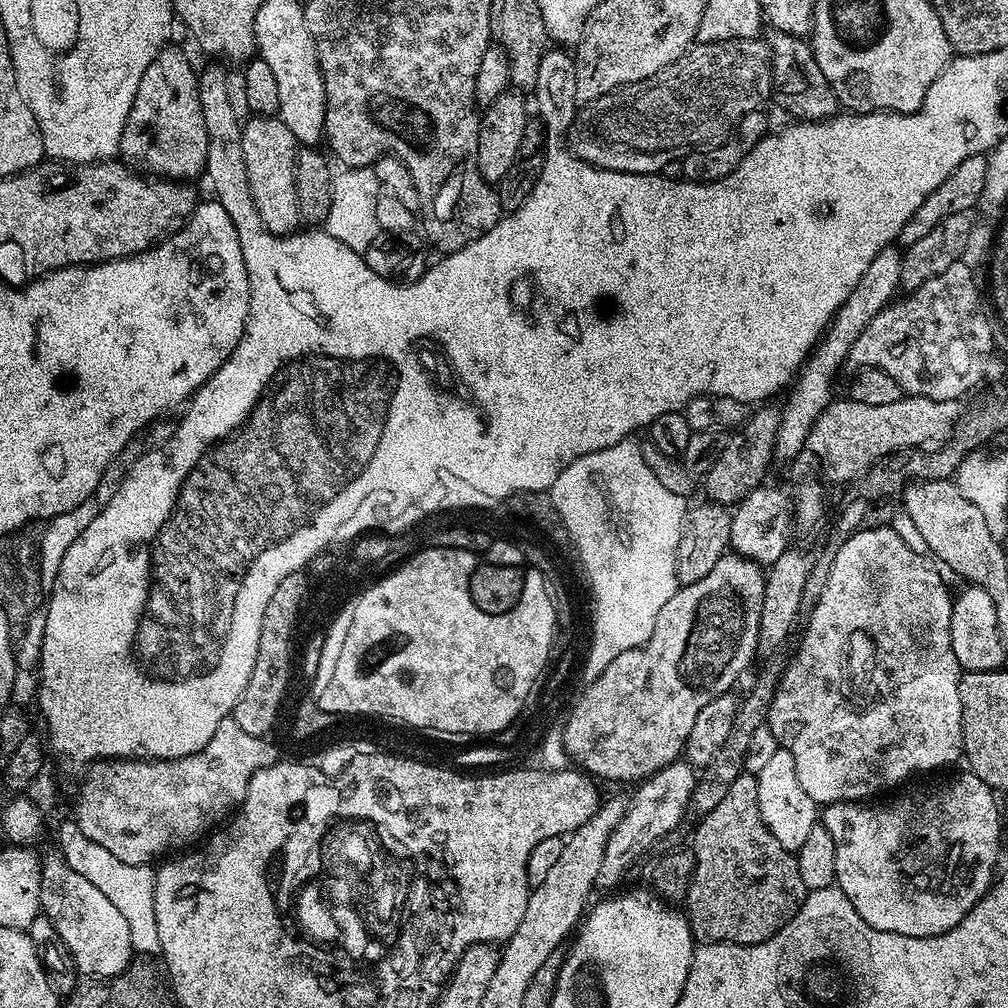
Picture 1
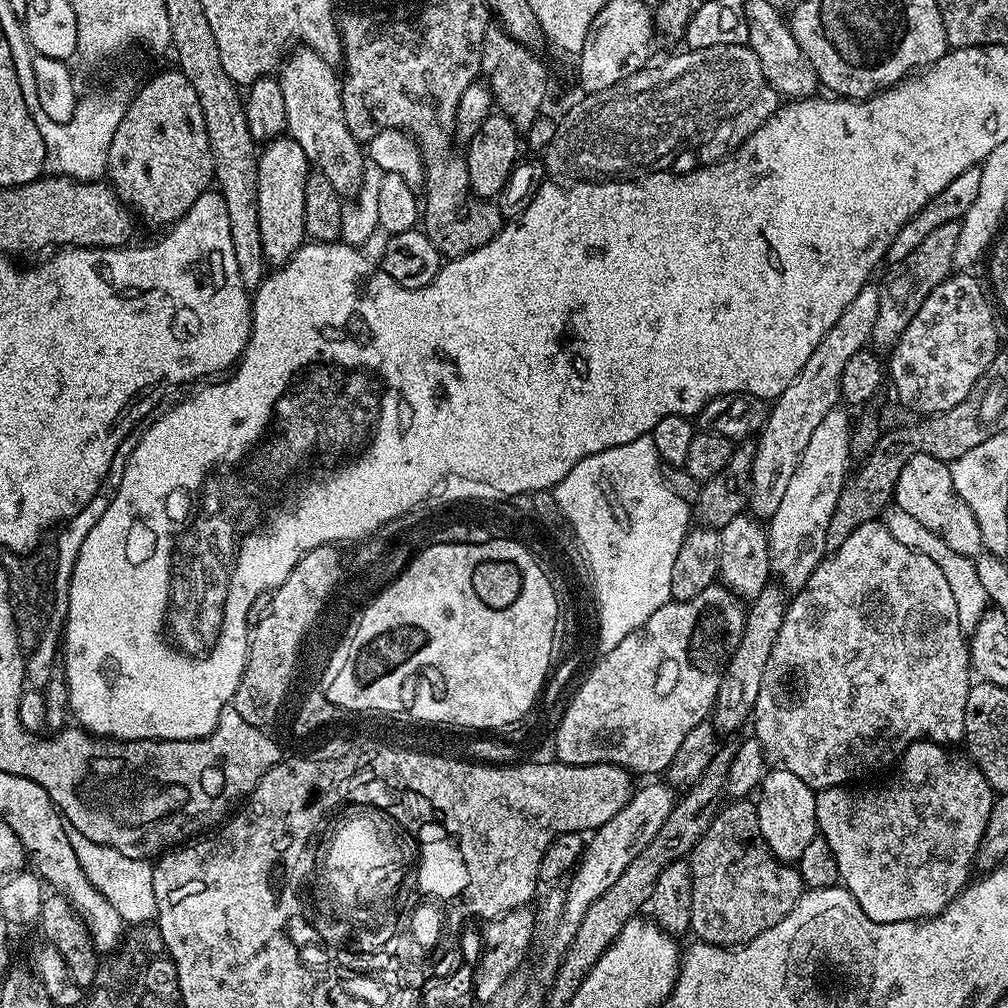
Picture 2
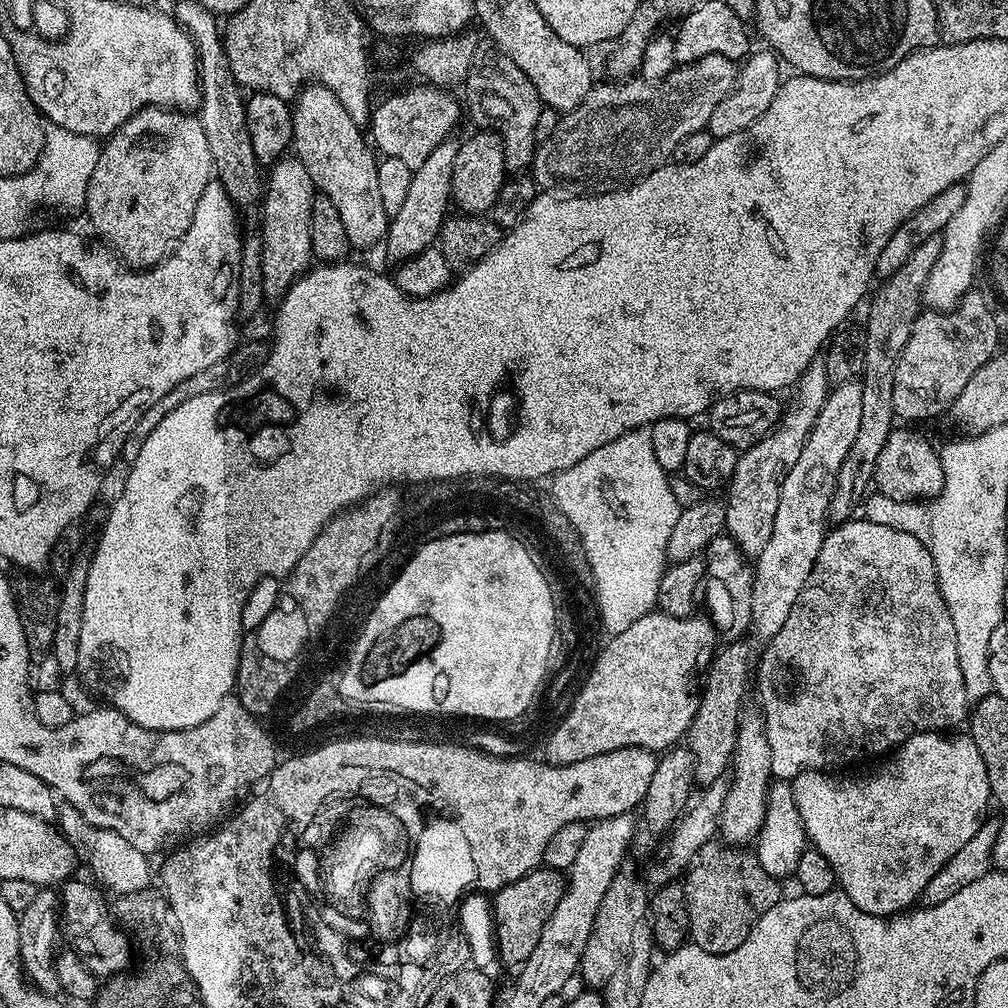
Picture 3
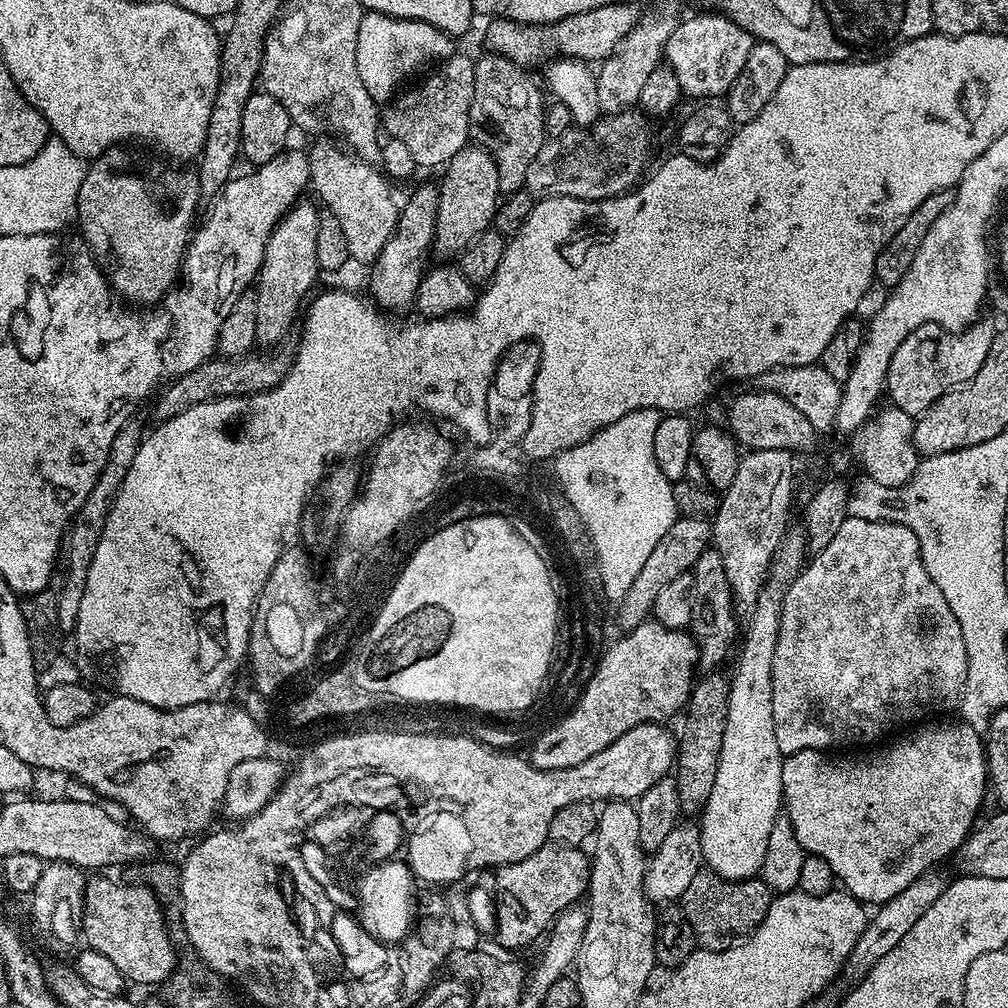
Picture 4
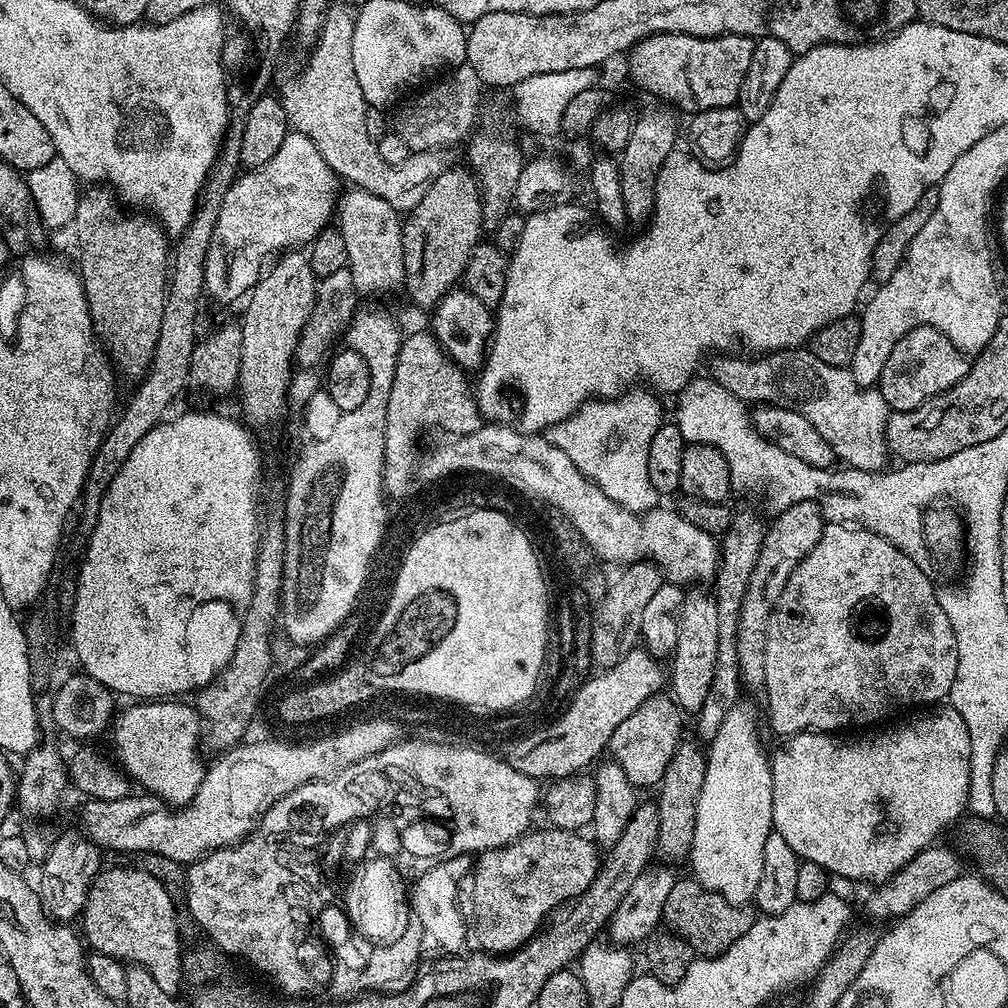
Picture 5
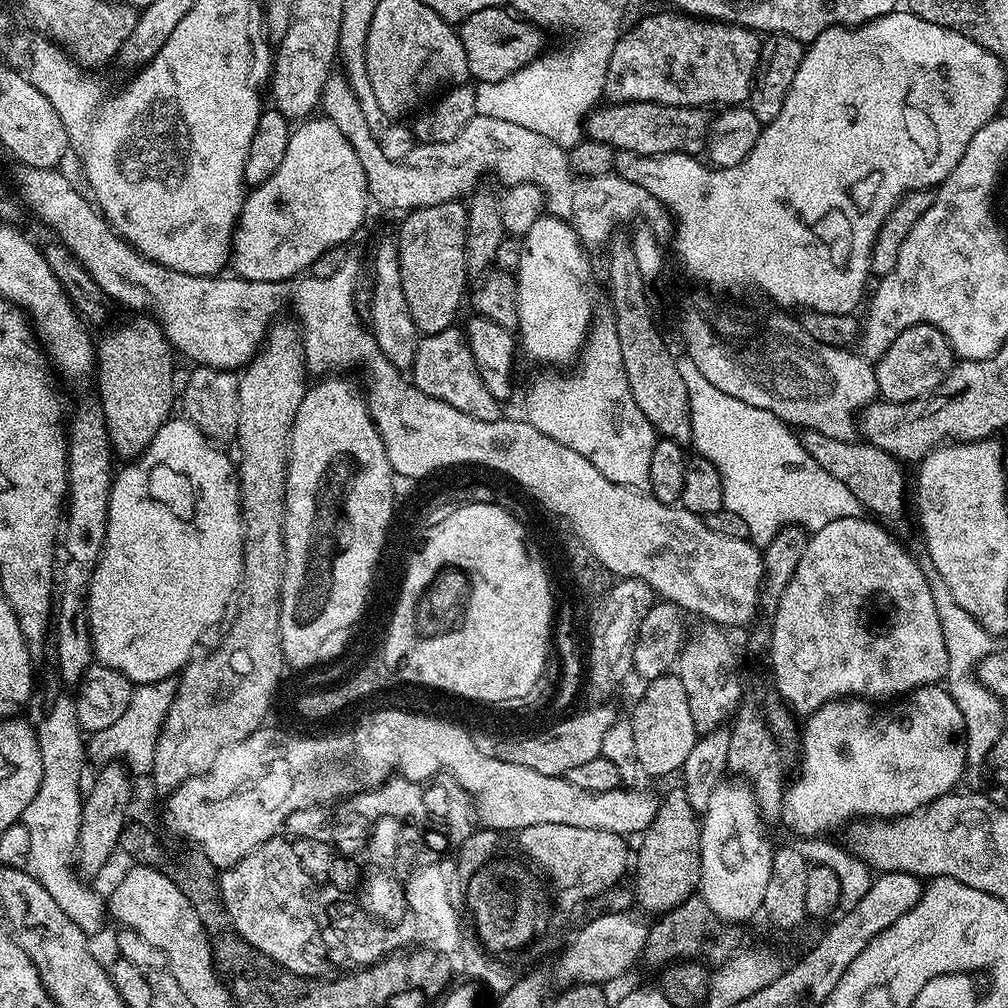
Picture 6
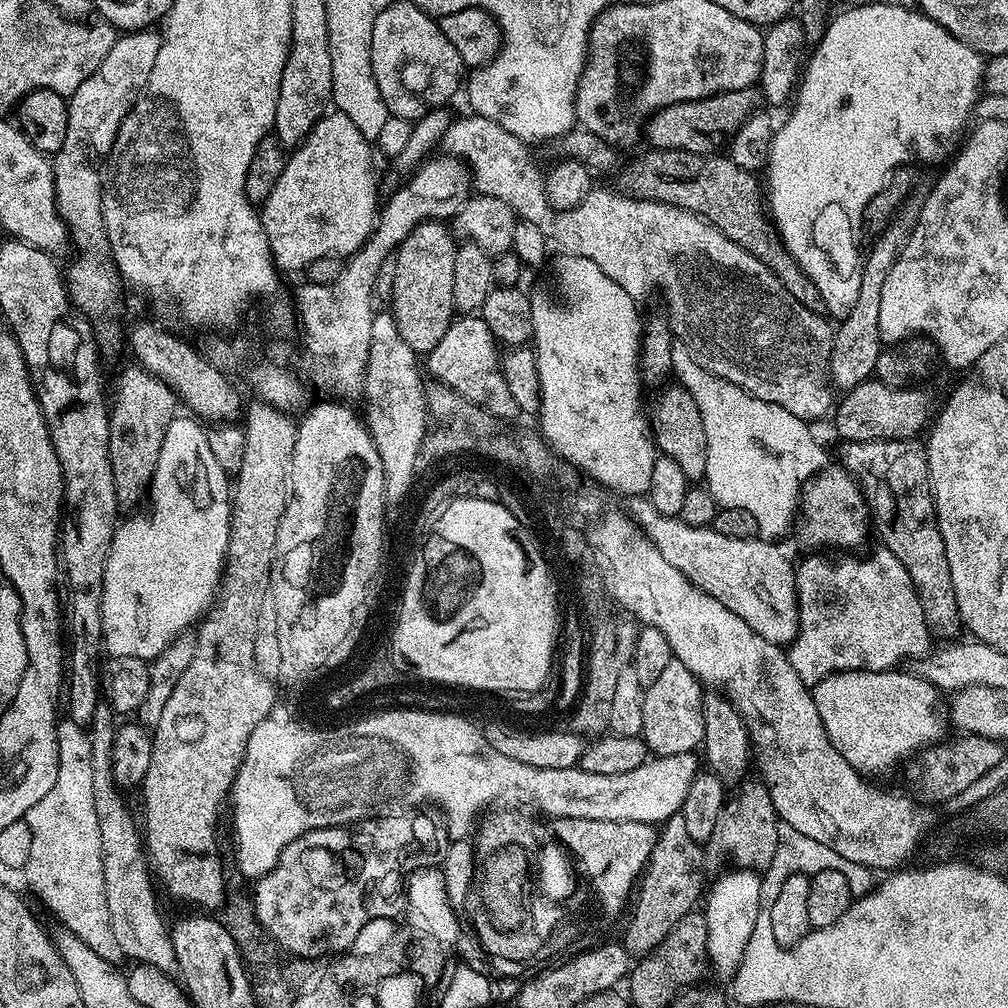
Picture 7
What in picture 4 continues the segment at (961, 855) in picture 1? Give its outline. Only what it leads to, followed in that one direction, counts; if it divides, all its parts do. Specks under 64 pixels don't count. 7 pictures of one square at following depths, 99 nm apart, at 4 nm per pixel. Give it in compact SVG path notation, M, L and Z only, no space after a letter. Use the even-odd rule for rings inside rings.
M944 718L939 722L921 723L909 731L913 731L909 736L894 741L889 748L884 748L881 752L874 753L873 756L829 754L827 751L815 748L814 750L795 752L793 756L784 757L784 765L782 766L782 790L784 791L782 808L788 821L794 826L794 834L798 838L798 842L807 855L823 858L830 865L830 870L834 870L843 891L852 895L861 905L883 906L890 898L894 898L894 894L902 894L902 890L906 890L906 886L910 886L910 882L914 882L914 878L918 878L924 872L933 871L939 865L936 864L939 860L944 860L947 856L949 859L960 847L960 843L964 841L968 833L973 831L974 825L977 823L976 815L979 814L980 807L984 804L984 788L986 792L986 785L989 783L984 742L981 733L975 732L963 718L948 719L952 718Z

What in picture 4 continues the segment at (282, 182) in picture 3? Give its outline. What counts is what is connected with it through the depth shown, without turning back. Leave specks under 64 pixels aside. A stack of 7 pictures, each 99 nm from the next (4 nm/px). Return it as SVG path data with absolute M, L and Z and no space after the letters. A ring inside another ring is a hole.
M297 203L296 207L277 224L266 242L266 250L260 263L260 273L254 281L254 291L258 302L256 344L260 346L262 344L276 346L283 341L280 339L291 330L296 315L299 312L301 315L302 305L309 299L308 291L315 286L316 276L318 277L320 272L318 266L320 212L315 203L314 205L304 203Z

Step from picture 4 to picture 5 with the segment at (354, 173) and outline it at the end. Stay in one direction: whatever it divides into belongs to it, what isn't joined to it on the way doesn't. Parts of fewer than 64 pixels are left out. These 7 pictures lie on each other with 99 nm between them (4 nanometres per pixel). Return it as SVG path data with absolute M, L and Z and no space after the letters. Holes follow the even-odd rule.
M349 187L338 200L338 227L346 238L346 254L352 281L356 283L357 293L392 292L404 282L404 226L401 213L397 212L386 198L372 194L365 188Z

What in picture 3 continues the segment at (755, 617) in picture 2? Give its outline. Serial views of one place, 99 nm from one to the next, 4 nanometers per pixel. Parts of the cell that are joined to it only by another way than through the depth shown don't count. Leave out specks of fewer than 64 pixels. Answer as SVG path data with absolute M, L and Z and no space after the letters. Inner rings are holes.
M743 639L725 643L712 657L702 680L698 714L694 714L686 733L687 747L692 749L696 763L696 784L707 786L721 779L729 771L740 718L746 711L744 699L750 696L750 681L754 676L754 654Z

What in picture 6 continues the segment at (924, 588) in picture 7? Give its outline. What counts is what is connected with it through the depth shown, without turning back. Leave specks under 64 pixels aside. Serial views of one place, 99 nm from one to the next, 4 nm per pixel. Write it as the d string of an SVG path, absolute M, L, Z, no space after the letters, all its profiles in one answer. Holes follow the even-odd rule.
M807 430L801 431L799 433L800 444L806 450L806 454L810 454L810 458L814 458L814 462L818 462L818 466L822 466L822 470L826 470L826 474L828 476L833 476L834 478L838 478L838 482L842 482L846 486L850 486L850 494L854 494L854 498L858 498L858 502L860 503L861 509L867 510L868 508L873 517L881 518L880 516L885 516L886 519L892 520L895 516L900 516L904 512L904 472L902 469L901 461L897 460L895 456L890 455L889 452L883 452L882 450L878 450L875 448L873 444L869 444L867 442L859 442L860 444L856 444L857 442L853 442L852 440L835 440L834 438L830 438L826 434L822 434L821 432L809 432Z

